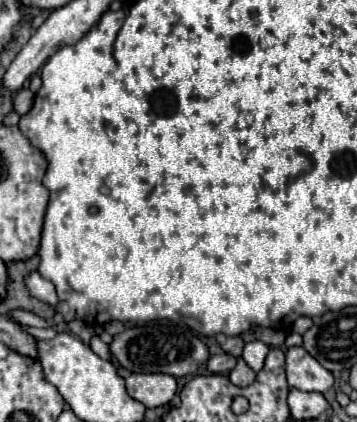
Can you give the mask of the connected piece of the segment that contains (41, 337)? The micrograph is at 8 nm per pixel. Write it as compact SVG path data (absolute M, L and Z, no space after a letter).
M23 325L23 327L25 327L25 331L31 333L33 337L37 337L37 340L39 341L50 340L57 335L57 333L55 333L55 329L52 328L33 328L27 325Z

